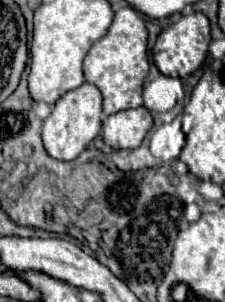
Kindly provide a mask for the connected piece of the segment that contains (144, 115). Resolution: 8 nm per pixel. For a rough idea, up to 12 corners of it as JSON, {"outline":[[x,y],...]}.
{"outline":[[147,108],[105,116],[103,142],[139,148],[153,126]]}

